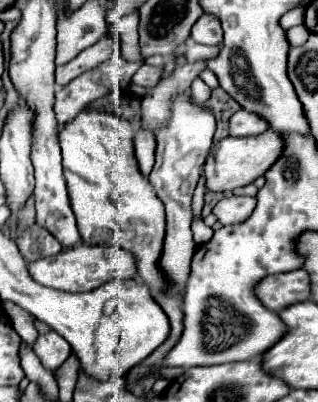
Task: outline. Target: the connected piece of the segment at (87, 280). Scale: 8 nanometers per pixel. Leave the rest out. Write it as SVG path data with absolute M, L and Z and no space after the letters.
M80 244L76 248L66 248L60 254L40 258L30 264L30 274L36 282L64 292L90 292L102 286L106 280L130 280L136 278L134 270L134 256L128 250L118 246L88 246Z

